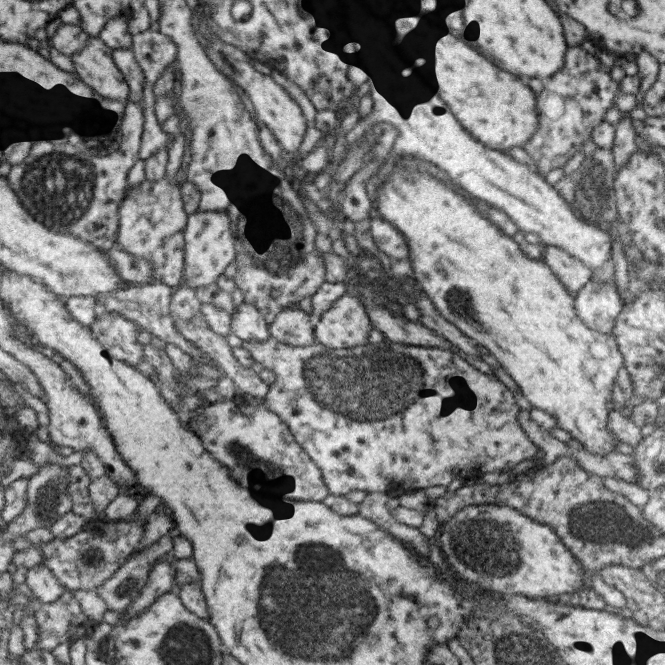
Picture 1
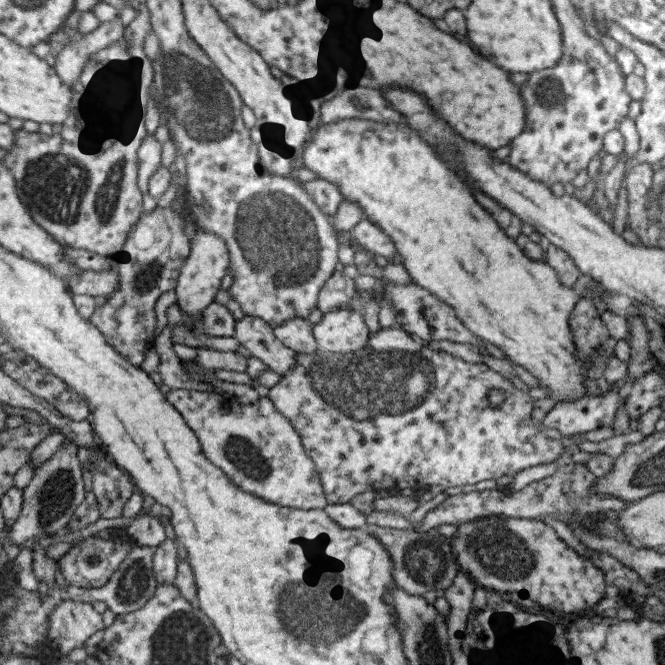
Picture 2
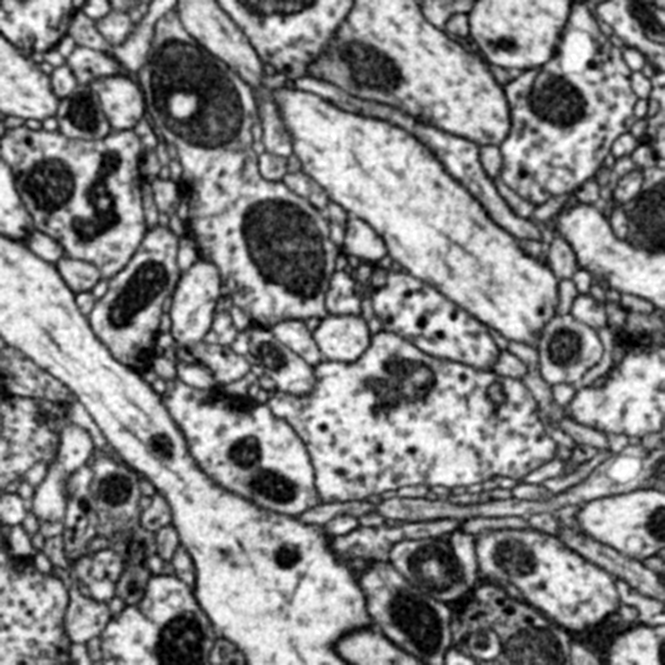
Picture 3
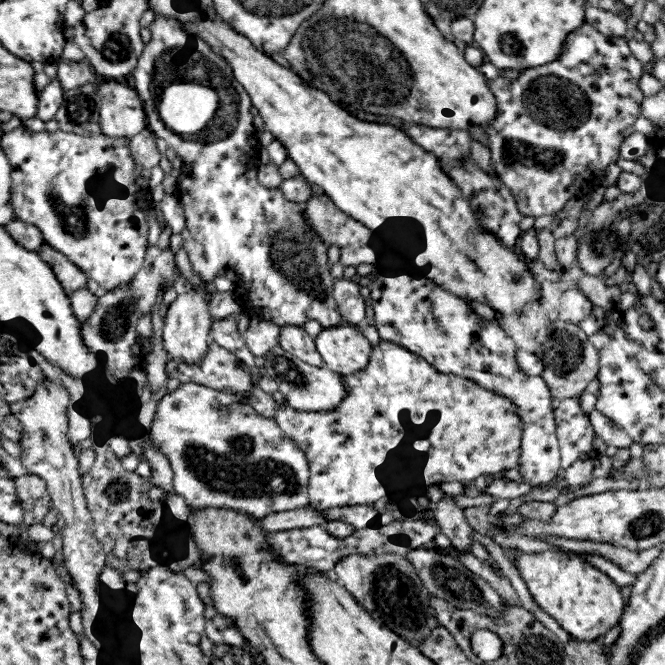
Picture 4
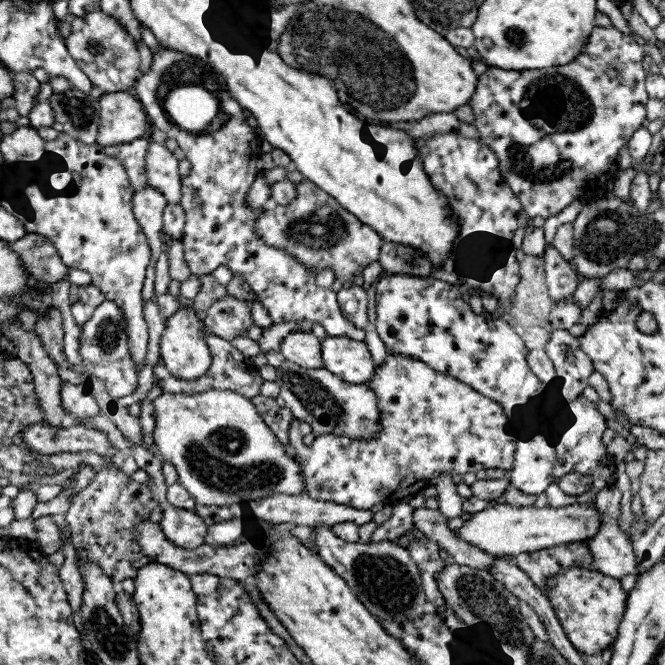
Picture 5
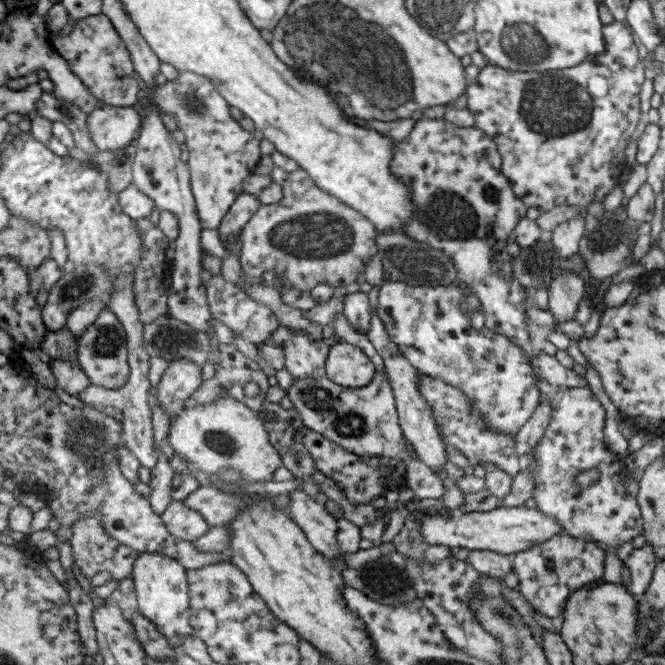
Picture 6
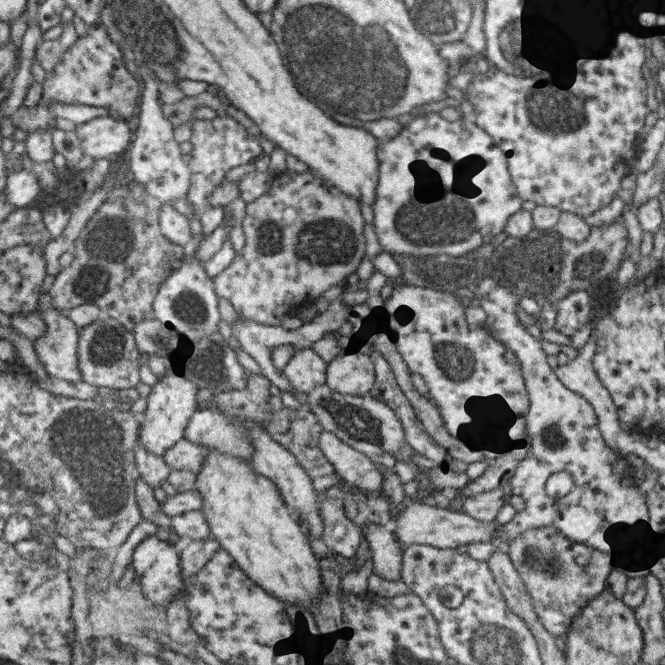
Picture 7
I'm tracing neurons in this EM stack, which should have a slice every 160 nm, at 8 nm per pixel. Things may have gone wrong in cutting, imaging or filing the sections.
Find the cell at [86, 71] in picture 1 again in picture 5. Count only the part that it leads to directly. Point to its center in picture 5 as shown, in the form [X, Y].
[122, 120]

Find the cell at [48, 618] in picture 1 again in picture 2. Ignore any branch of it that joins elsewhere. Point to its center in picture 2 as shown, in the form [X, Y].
[73, 623]

